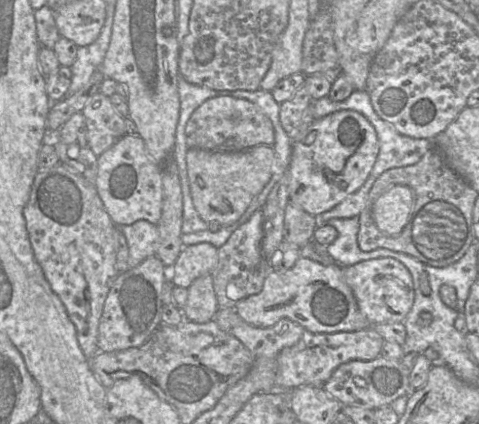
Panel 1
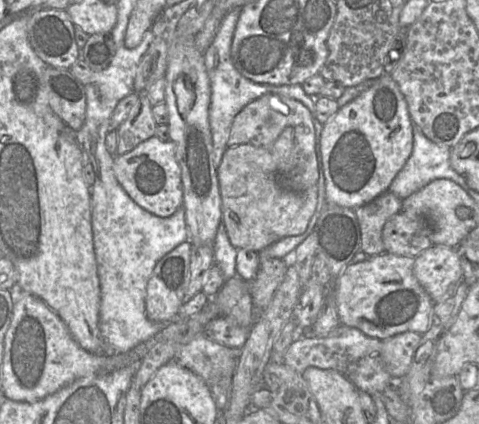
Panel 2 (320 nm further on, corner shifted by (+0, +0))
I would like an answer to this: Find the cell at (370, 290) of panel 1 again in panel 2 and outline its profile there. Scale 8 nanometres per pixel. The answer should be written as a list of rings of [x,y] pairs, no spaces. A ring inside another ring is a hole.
[[[433,245],[414,258],[413,273],[434,303],[462,281],[457,247]]]

